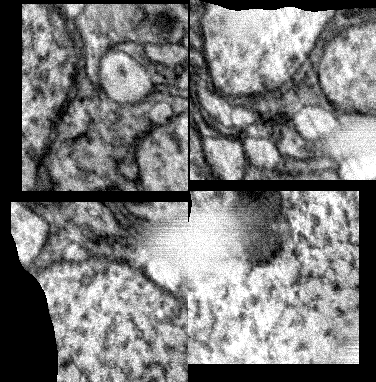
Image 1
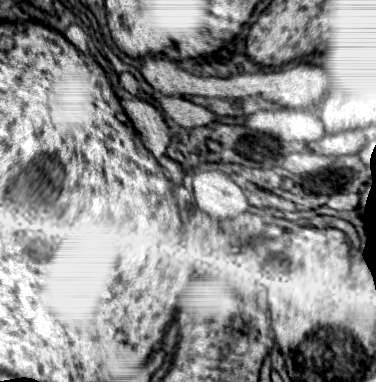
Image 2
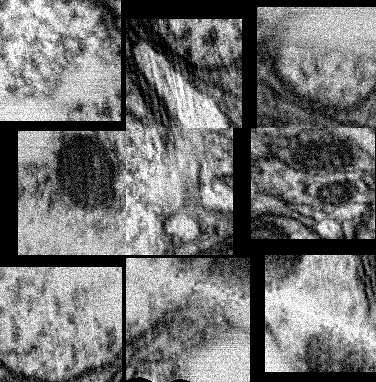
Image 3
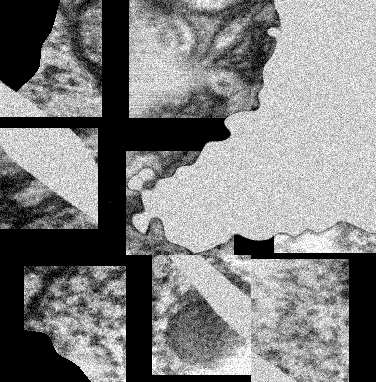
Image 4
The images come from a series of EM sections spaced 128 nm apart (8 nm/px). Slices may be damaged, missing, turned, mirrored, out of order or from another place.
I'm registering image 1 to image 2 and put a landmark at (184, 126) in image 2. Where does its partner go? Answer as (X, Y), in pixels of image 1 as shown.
(258, 164)

